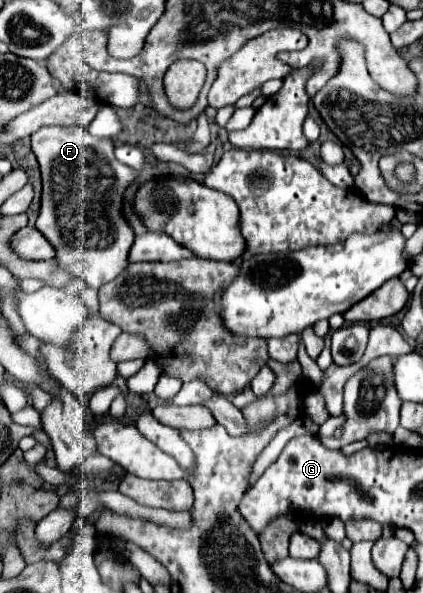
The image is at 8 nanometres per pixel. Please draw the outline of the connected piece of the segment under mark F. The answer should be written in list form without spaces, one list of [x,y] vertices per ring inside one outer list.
[[[41,127],[31,135],[31,147],[37,155],[43,177],[41,213],[35,227],[55,247],[55,259],[65,273],[85,281],[93,289],[99,289],[103,283],[115,279],[123,267],[127,267],[127,249],[131,247],[131,239],[135,235],[121,215],[121,199],[127,185],[137,177],[137,171],[115,159],[115,145],[111,139],[93,137],[85,127]]]

